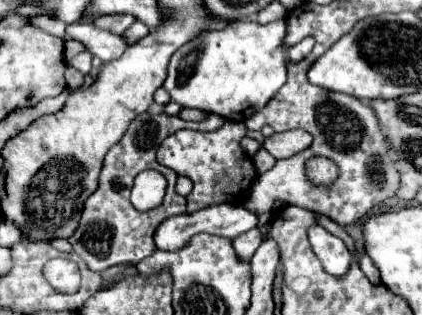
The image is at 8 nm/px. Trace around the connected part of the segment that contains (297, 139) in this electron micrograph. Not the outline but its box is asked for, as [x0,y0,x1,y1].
[265,131,311,157]

